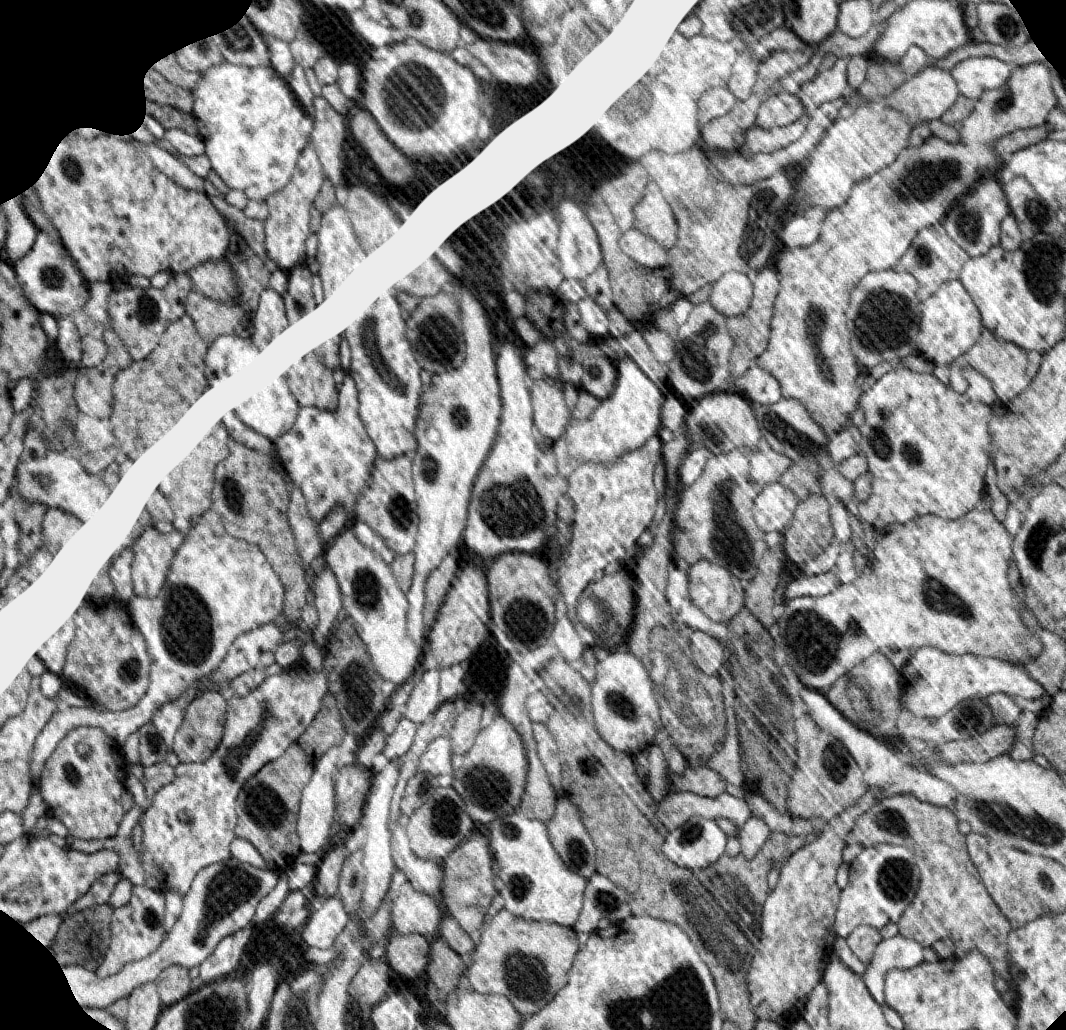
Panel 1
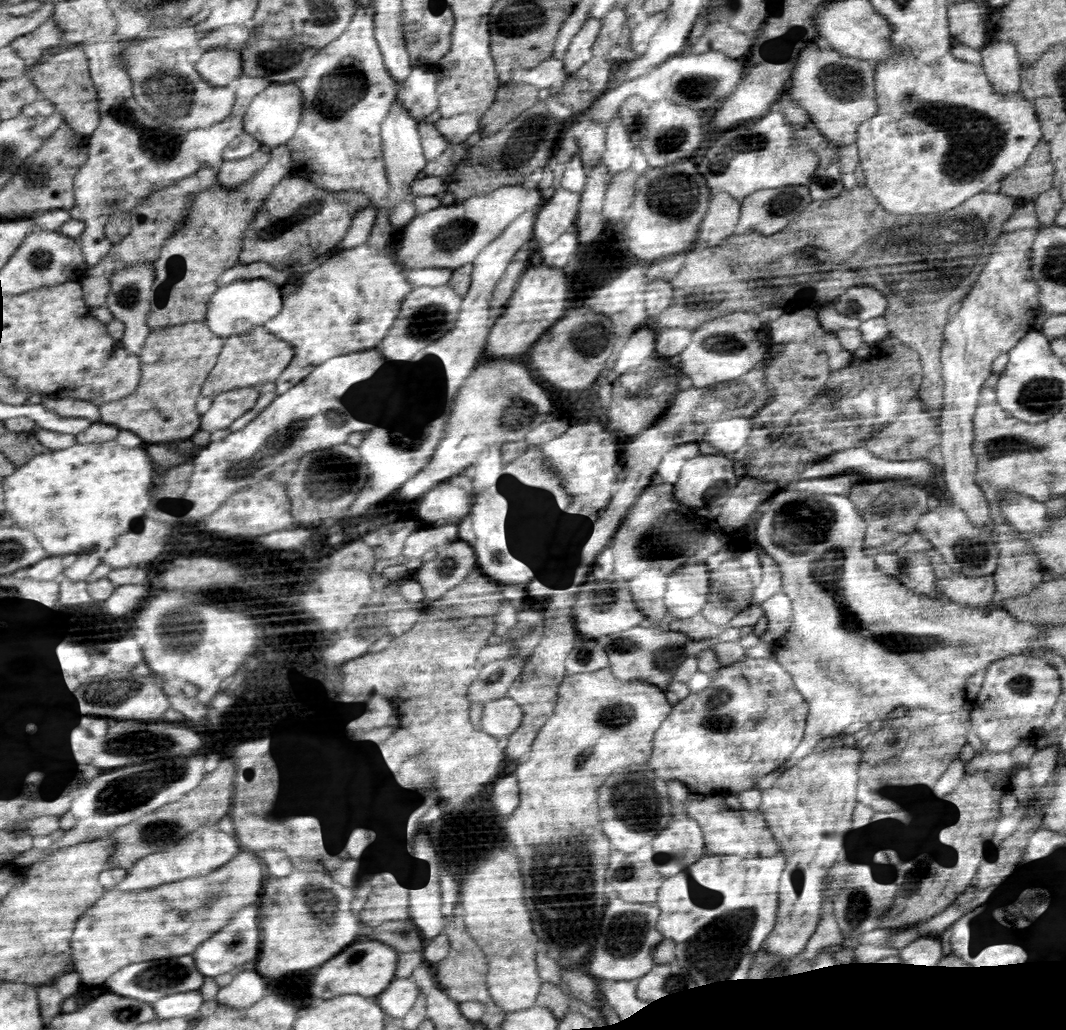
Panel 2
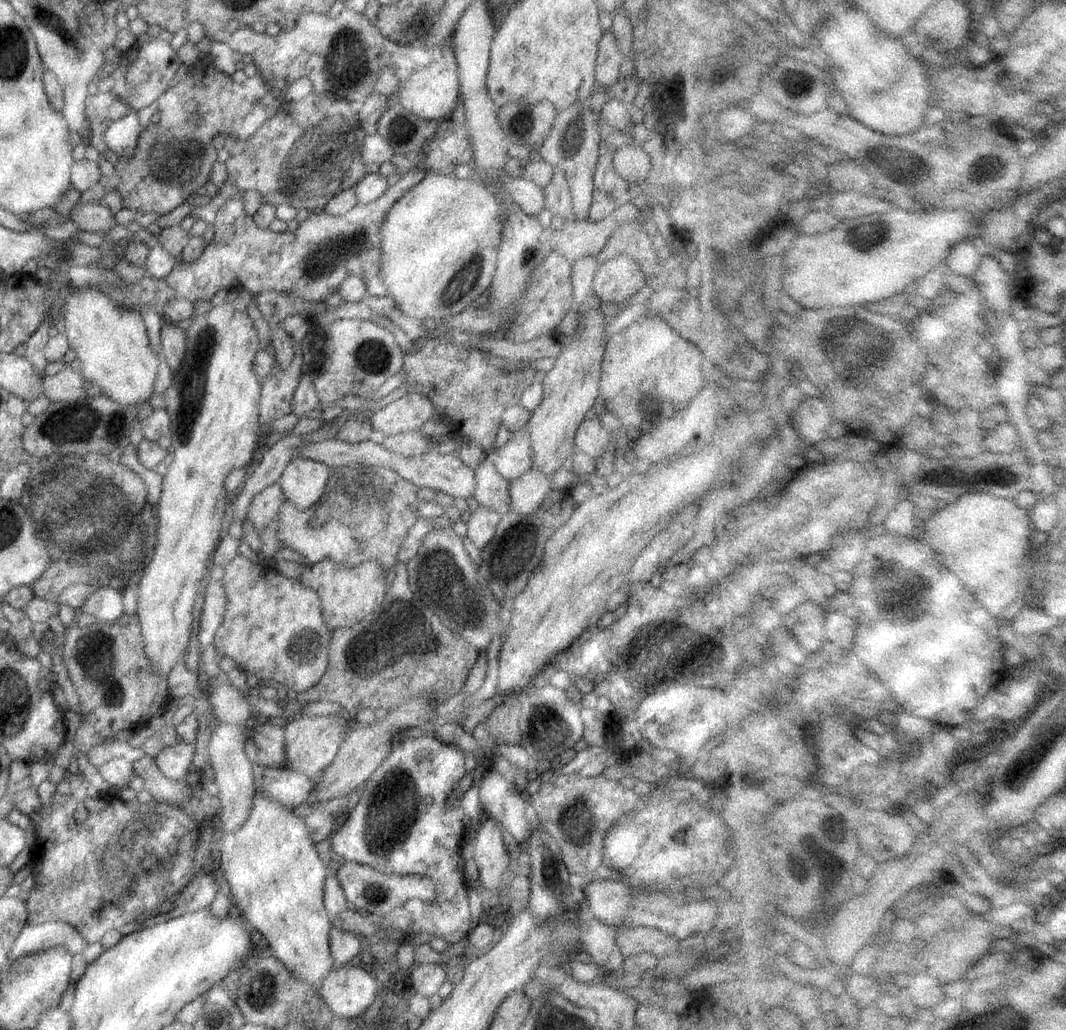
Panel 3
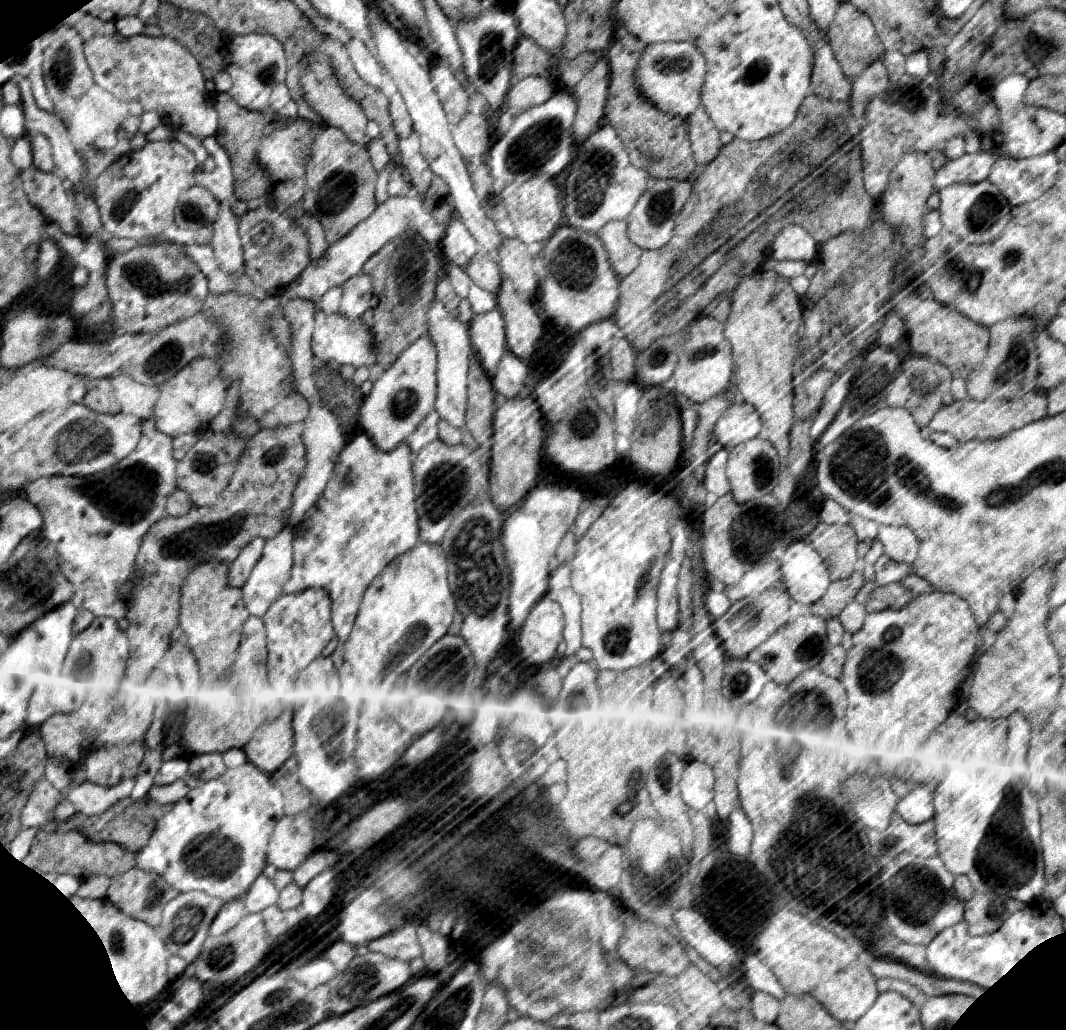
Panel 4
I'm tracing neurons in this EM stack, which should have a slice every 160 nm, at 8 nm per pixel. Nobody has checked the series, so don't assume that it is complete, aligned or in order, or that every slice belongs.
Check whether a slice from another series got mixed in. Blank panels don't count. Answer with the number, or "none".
3

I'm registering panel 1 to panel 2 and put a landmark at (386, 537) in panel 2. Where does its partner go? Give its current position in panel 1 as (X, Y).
(526, 334)

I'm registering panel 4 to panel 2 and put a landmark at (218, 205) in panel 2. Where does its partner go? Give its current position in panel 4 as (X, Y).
(192, 511)

